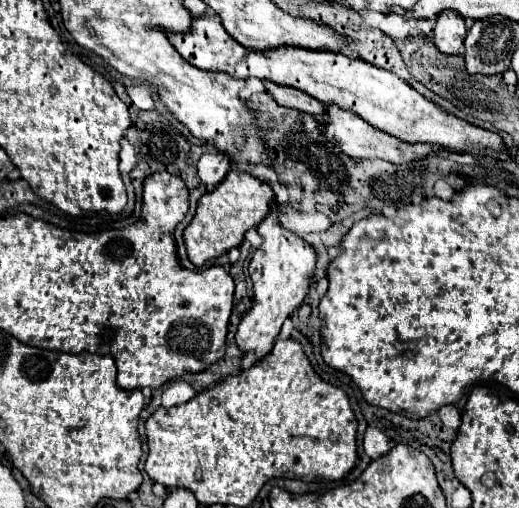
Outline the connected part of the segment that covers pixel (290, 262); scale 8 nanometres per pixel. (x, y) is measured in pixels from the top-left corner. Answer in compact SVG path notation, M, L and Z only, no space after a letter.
M277 205L257 225L257 229L263 237L263 245L255 251L249 263L249 277L253 281L253 307L241 317L235 343L243 355L255 353L257 361L261 361L273 349L283 321L291 317L293 311L303 303L311 285L317 255L311 245L277 223Z

